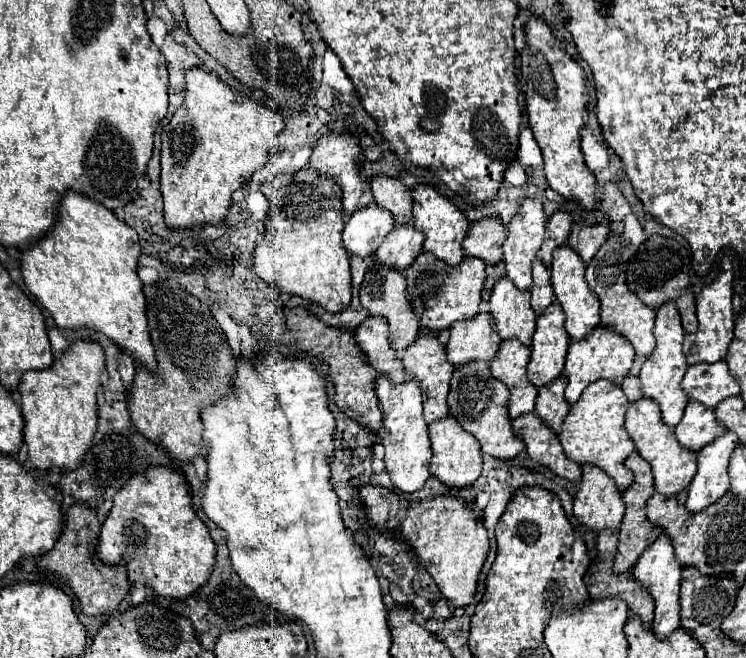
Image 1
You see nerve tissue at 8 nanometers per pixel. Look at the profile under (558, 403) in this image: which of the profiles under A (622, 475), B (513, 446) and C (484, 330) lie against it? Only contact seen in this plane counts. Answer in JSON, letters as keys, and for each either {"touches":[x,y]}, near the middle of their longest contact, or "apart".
{"A":{"touches":[564,419]},"B":"apart","C":"apart"}

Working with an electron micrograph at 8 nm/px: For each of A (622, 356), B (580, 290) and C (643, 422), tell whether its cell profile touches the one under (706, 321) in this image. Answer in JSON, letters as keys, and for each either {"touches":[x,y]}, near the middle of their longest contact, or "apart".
{"A":"apart","B":"apart","C":"apart"}

